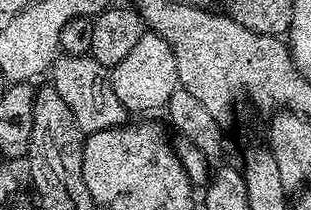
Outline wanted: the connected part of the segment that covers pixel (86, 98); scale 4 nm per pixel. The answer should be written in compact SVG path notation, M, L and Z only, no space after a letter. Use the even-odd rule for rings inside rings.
M62 53L53 59L51 67L51 84L59 96L63 96L67 108L71 108L71 116L75 116L75 124L79 124L82 135L103 132L112 126L123 126L127 122L127 112L123 104L119 104L119 96L115 96L115 88L110 71L101 63L97 63L89 54L69 55Z

